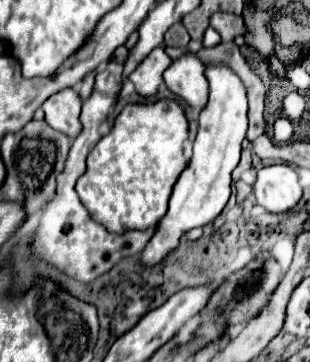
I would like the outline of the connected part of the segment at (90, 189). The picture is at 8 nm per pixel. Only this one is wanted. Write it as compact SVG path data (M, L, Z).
M176 100L126 104L112 130L88 154L86 174L76 182L80 202L92 220L114 234L154 228L164 218L172 188L188 166L184 158L186 140L188 118Z

